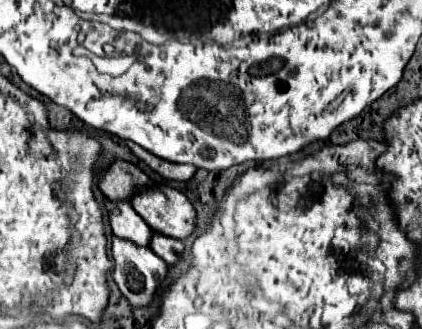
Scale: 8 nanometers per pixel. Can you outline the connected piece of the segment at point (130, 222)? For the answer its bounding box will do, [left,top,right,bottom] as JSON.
[106,202,154,246]

